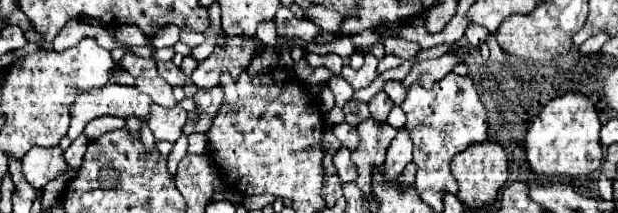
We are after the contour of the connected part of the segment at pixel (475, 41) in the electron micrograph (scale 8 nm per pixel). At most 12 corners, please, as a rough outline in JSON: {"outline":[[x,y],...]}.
{"outline":[[470,23],[466,39],[474,47],[482,45],[490,35],[484,27]]}

